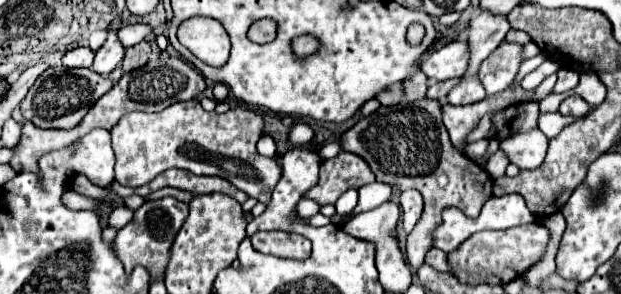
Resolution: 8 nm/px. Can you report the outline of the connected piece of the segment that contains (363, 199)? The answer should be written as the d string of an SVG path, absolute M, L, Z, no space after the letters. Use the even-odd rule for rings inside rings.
M374 181L374 183L366 185L366 187L360 187L358 193L360 193L360 201L358 201L356 209L347 215L347 221L354 217L356 213L360 213L360 211L374 209L376 205L382 205L384 201L388 201L390 199L390 193L392 193L392 187L388 187L386 183Z

